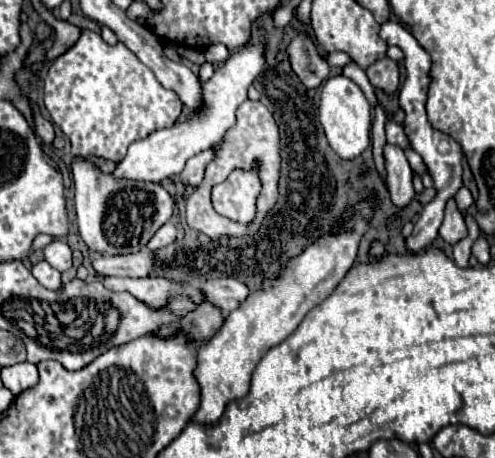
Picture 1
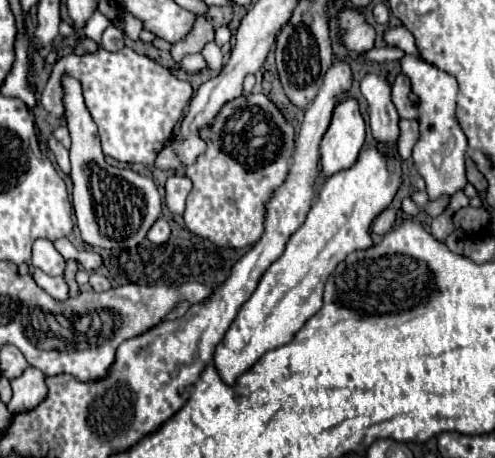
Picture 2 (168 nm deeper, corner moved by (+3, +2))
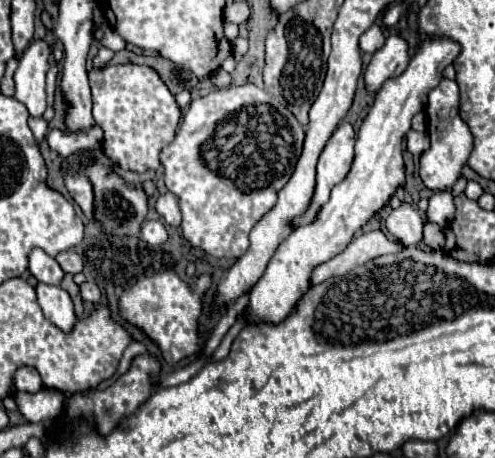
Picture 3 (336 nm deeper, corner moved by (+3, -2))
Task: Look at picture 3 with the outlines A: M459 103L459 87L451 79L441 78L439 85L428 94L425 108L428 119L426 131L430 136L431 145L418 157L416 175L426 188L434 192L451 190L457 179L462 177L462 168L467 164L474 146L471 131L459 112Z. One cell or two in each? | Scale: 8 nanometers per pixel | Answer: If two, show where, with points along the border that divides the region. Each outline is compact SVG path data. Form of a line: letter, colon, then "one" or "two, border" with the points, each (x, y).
A: one

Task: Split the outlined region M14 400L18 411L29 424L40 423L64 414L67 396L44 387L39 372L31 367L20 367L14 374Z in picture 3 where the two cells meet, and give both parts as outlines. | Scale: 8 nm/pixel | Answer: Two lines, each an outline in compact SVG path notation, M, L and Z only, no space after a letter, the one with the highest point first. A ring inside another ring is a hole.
M20 367L14 374L14 390L16 392L37 393L44 388L39 372L31 367Z
M44 387L37 393L14 392L18 411L29 424L40 423L64 414L67 396L55 389Z

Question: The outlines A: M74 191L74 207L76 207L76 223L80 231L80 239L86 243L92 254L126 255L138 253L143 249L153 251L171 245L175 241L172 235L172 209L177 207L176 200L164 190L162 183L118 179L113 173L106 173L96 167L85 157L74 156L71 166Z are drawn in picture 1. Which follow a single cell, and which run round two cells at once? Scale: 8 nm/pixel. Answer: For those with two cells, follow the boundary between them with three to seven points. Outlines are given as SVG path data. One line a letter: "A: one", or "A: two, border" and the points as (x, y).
A: two, border (171, 221), (167, 221), (147, 241), (146, 248)

